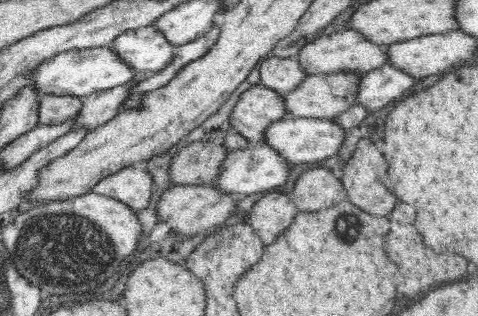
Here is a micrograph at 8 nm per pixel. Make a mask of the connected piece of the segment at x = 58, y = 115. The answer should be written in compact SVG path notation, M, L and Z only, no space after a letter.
M40 96L38 104L38 122L41 125L54 126L71 117L82 109L83 98L75 96Z

